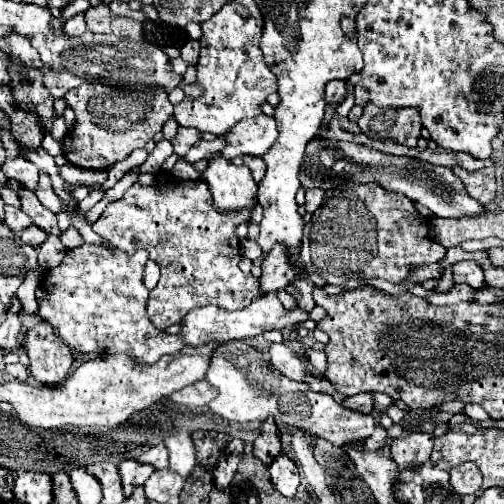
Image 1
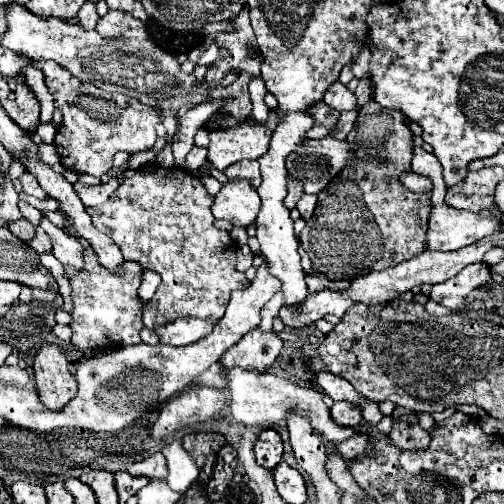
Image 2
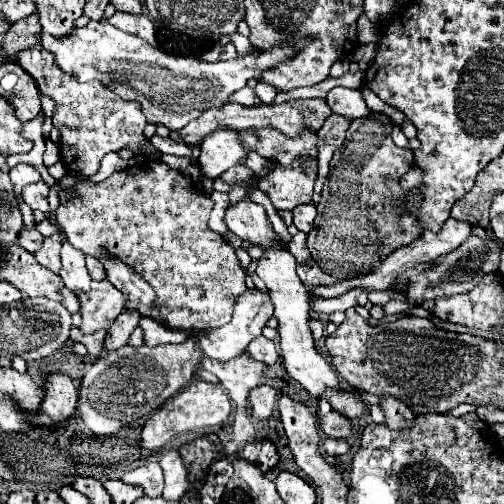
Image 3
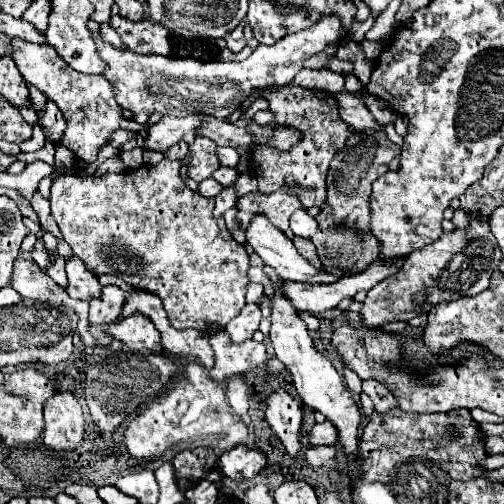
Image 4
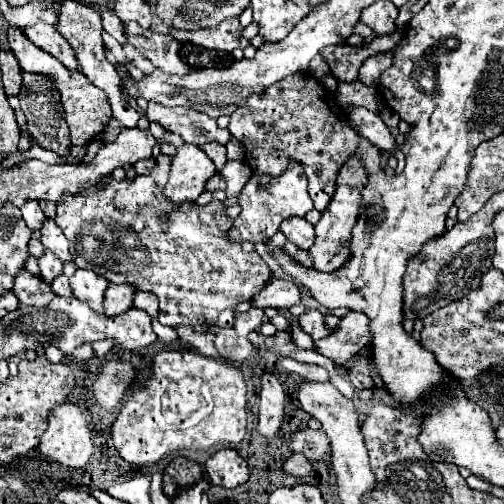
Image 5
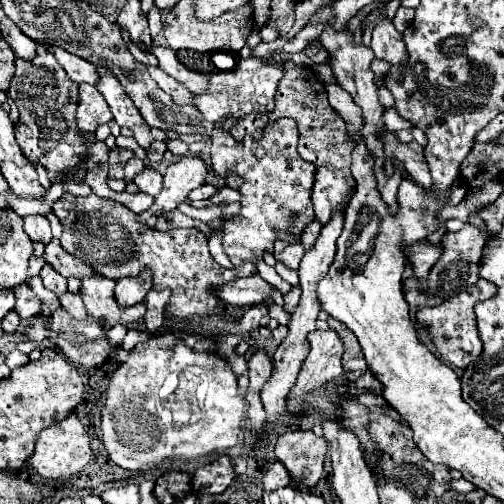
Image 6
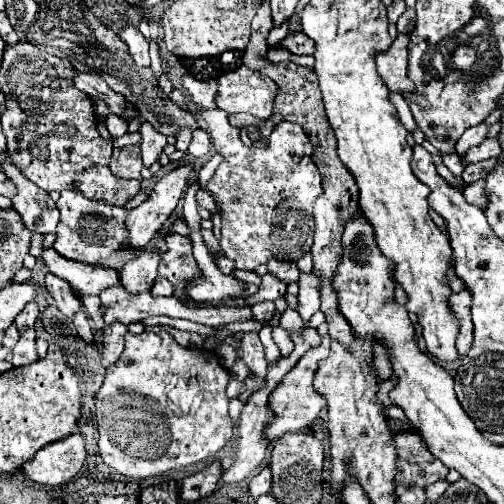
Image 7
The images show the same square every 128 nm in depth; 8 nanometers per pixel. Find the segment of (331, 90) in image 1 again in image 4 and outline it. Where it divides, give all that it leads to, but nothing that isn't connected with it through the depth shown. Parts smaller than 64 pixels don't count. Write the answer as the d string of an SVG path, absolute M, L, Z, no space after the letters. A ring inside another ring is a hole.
M342 90L336 94L336 100L338 100L338 108L340 108L340 116L346 124L350 124L354 130L366 130L366 128L372 128L372 130L380 130L380 126L376 124L374 116L368 112L366 104L362 98Z

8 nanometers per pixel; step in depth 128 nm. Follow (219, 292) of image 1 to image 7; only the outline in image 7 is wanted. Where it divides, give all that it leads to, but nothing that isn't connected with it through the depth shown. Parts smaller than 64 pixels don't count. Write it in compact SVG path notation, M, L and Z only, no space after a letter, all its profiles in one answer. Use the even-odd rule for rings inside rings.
M64 190L56 201L60 212L60 220L56 229L58 234L53 247L56 252L70 260L78 260L84 264L98 266L98 262L110 256L110 242L126 242L128 230L124 224L124 208L114 206L110 202L88 200L80 190ZM166 234L164 238L166 250L162 252L158 274L170 280L172 286L184 288L188 282L202 276L202 270L192 254L192 240L180 234Z

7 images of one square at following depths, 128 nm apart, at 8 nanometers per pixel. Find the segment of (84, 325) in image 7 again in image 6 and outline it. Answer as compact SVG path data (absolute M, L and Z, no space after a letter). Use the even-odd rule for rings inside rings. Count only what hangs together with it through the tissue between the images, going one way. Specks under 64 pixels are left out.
M64 292L64 294L60 294L60 304L62 304L64 308L68 308L68 310L72 312L72 316L84 316L84 314L86 314L80 296L74 294L74 292Z

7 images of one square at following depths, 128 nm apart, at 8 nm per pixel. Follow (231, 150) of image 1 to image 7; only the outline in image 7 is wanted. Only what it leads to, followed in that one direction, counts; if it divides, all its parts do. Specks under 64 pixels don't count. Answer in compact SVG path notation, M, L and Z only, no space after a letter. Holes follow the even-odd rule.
M188 164L170 170L154 186L148 200L128 212L126 226L130 232L128 244L132 248L138 250L138 248L144 248L150 244L150 240L160 230L160 226L164 226L164 222L176 210L184 190L192 178L192 172L194 172L194 168Z

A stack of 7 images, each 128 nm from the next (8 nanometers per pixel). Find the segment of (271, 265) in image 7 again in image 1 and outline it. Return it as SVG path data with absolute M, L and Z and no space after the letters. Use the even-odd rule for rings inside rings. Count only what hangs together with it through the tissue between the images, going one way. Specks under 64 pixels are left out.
M312 188L312 190L308 190L306 192L306 210L308 212L314 212L314 210L318 210L320 206L322 206L322 202L324 202L324 190L320 190L320 188Z

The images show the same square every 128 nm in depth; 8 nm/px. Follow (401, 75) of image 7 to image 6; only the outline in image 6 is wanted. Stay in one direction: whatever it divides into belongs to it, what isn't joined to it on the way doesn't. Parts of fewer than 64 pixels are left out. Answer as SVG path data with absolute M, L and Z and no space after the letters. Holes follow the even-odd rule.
M382 16L374 30L372 30L372 42L370 50L374 52L376 58L384 58L392 64L404 64L406 60L406 46L402 40L402 34L394 28L392 20L388 16Z

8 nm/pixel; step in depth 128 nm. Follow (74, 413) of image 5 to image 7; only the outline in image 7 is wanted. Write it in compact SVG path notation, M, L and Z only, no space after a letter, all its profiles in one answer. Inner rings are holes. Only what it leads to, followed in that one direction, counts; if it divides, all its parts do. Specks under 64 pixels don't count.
M74 432L54 444L46 444L22 468L26 476L44 486L56 486L72 480L86 462L84 438Z

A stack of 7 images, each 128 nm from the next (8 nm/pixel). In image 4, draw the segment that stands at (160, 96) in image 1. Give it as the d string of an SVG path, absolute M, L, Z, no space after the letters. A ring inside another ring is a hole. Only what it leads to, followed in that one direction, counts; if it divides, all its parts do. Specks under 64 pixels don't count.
M12 40L12 50L14 50L12 60L16 62L26 82L36 86L62 110L68 124L62 136L62 144L70 152L74 152L76 160L82 160L86 164L96 162L102 146L106 146L110 142L110 136L116 130L120 130L120 124L128 120L114 98L112 84L104 80L104 76L90 76L76 72L48 44L28 44L24 40Z

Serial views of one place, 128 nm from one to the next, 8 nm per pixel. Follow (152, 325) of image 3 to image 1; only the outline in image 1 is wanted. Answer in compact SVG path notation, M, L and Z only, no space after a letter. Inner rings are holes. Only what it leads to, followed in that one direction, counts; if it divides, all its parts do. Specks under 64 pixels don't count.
M274 292L264 294L256 300L252 300L252 304L244 310L238 312L230 312L218 306L202 306L202 308L194 308L182 322L182 330L180 334L184 336L184 344L190 346L202 346L202 344L220 344L226 340L242 340L242 338L254 338L258 334L262 334L264 330L282 330L286 326L294 326L302 320L308 318L308 312L296 308L296 310L286 310L282 306L282 302L278 300L278 296Z

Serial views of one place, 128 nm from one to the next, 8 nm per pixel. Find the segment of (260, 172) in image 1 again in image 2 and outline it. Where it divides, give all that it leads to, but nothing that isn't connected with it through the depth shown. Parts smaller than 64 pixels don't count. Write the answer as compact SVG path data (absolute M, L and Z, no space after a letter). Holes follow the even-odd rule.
M242 160L224 170L226 178L246 178L254 188L260 186L260 164L256 160Z

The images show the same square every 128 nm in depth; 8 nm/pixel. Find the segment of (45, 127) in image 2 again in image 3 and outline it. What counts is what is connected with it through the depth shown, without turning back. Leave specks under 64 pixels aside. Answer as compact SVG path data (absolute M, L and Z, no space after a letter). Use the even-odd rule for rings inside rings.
M50 136L46 138L46 158L44 158L44 166L52 166L52 164L56 164L60 160L60 156L58 156L58 146L50 140Z

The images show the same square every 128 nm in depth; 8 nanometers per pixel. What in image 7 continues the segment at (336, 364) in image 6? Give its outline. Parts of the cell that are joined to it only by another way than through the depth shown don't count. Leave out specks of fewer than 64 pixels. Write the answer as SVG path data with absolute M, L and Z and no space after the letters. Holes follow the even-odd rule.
M324 336L322 342L318 346L314 346L308 354L304 354L304 358L300 358L300 362L292 368L292 372L288 372L288 376L284 376L284 380L280 382L276 392L272 392L270 404L272 404L272 410L278 414L278 418L266 430L268 440L276 440L288 432L300 432L302 428L306 428L310 422L314 422L318 418L320 410L326 406L326 400L324 400L324 396L320 396L316 392L312 380L318 370L318 362L324 360L328 356L328 352L330 352L330 336Z

